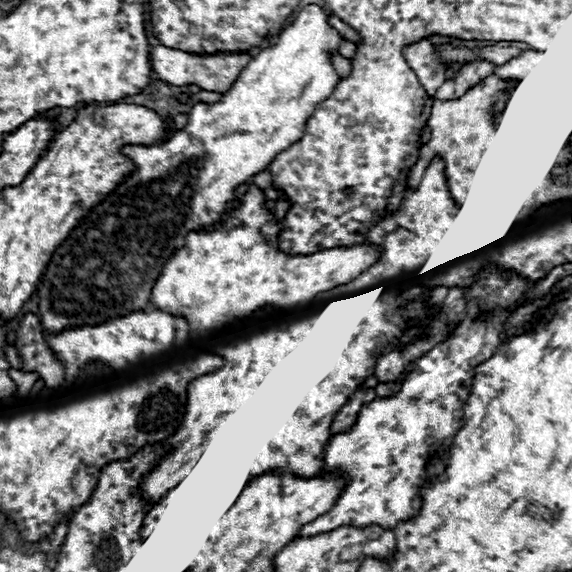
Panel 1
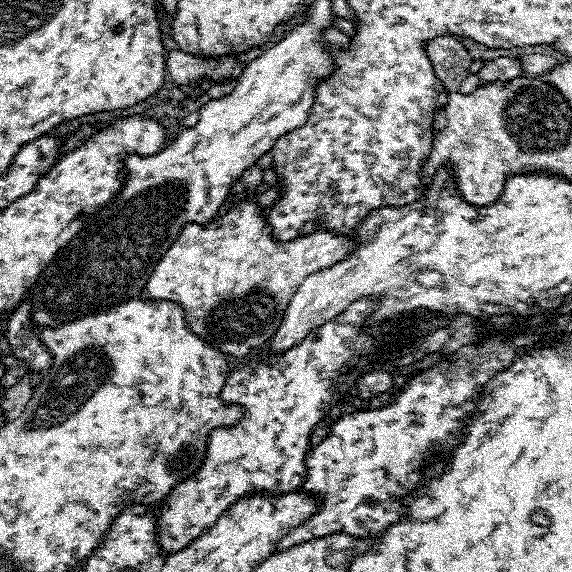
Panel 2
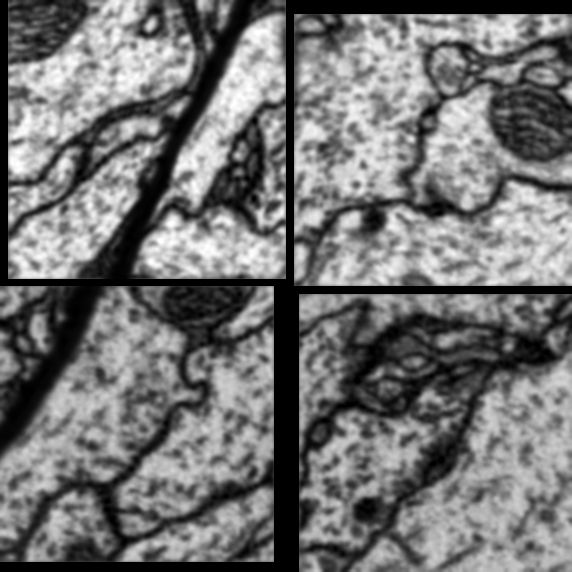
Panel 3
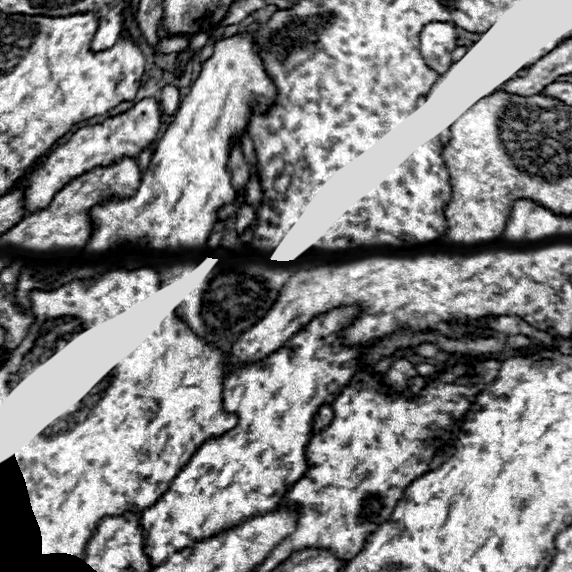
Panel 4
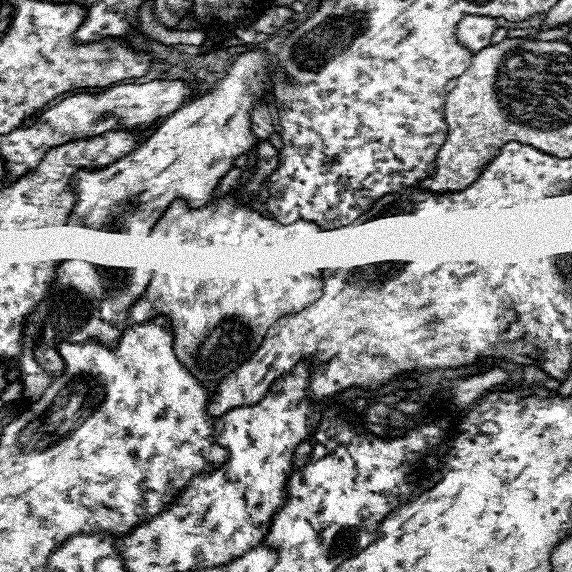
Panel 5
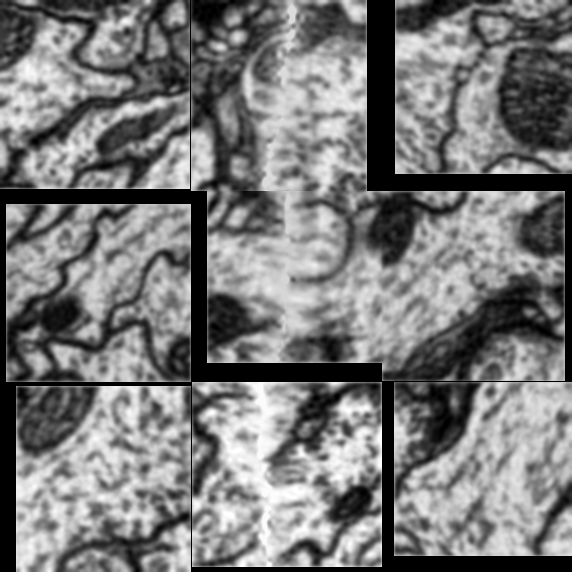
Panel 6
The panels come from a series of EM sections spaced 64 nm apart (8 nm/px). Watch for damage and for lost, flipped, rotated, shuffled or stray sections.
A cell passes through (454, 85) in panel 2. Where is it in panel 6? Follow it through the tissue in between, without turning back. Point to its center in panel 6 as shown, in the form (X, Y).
(494, 28)

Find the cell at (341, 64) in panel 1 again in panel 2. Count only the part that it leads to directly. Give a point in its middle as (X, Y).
(333, 36)

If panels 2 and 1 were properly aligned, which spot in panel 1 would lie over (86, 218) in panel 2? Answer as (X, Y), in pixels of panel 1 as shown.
(81, 210)

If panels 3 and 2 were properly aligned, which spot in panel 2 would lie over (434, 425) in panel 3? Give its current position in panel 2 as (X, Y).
(433, 418)

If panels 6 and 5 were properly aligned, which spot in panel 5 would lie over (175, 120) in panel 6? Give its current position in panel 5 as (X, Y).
(177, 102)

